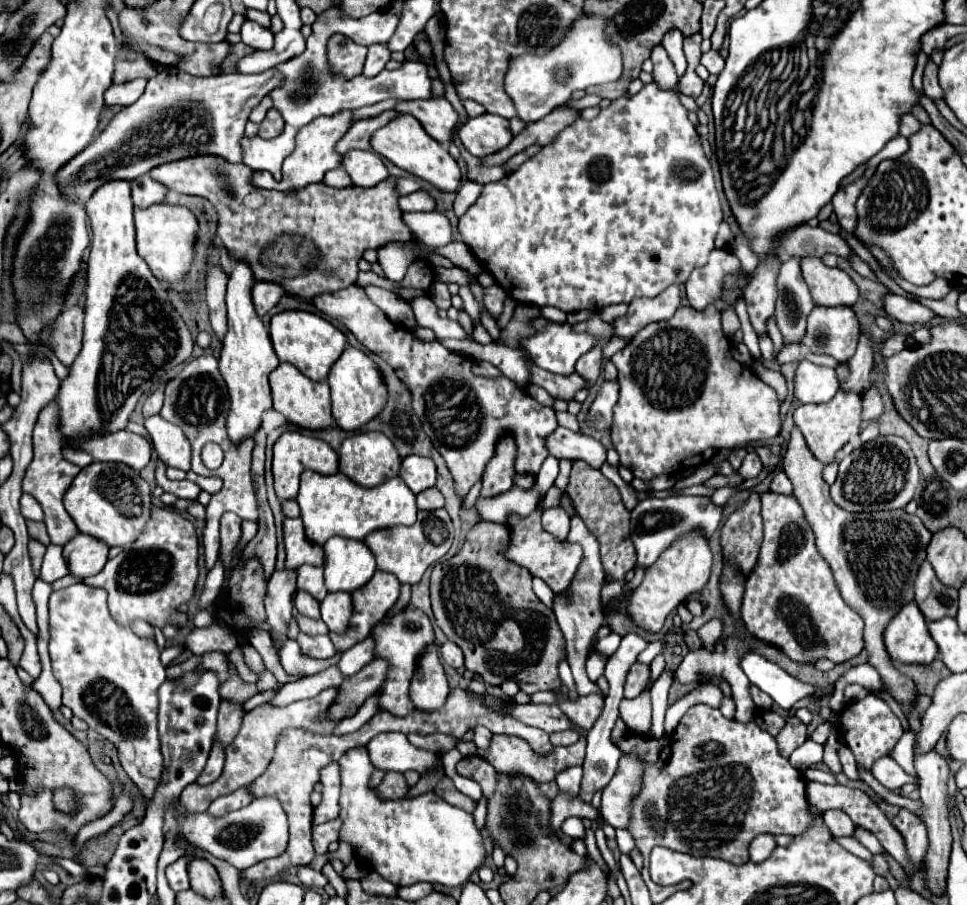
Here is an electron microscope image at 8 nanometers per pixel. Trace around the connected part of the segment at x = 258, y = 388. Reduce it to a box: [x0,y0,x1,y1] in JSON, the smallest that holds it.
[218,261,280,445]

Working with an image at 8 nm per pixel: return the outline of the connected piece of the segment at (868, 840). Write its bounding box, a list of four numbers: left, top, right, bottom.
[854,829,884,853]

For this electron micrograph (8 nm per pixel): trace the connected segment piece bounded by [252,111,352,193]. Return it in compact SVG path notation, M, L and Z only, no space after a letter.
M342 111L334 117L318 117L312 123L308 123L306 127L302 127L296 135L296 147L294 151L284 159L282 165L282 177L274 179L268 171L254 171L252 175L252 185L260 187L260 189L276 189L276 191L284 191L284 193L294 193L300 191L304 187L308 187L310 183L320 183L326 175L326 171L336 169L342 165L342 157L334 151L336 141L348 131L348 127L352 125L352 111Z

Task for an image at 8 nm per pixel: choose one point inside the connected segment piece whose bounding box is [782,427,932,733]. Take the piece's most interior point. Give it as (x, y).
(875, 557)

